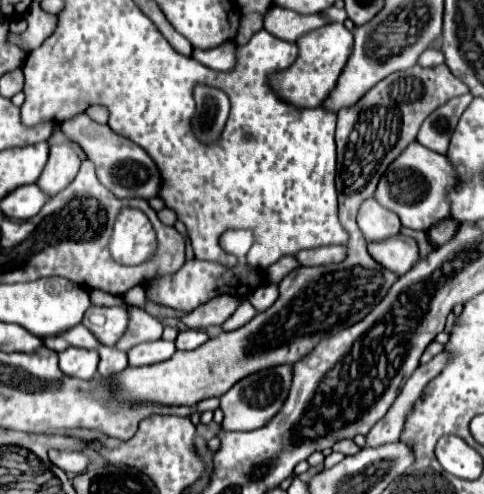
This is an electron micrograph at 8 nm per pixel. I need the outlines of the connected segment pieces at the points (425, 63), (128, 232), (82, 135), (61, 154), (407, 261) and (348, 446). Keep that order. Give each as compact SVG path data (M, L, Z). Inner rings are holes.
M426 49L422 55L420 55L420 61L418 61L422 67L432 67L432 65L440 65L444 63L444 55L440 49Z
M122 209L110 239L110 253L122 265L140 265L156 253L156 233L138 209Z
M86 113L62 123L60 129L96 165L96 175L100 183L104 183L104 187L108 187L108 191L112 191L118 199L126 199L126 197L150 199L158 195L158 189L162 183L160 173L156 163L148 157L148 153L142 147L138 147L130 139L120 137L116 133L112 133L112 141L110 141L110 127L94 123Z
M70 143L52 145L48 163L36 185L40 187L40 191L48 193L48 197L54 197L64 187L68 187L68 183L72 183L72 179L78 173L78 167L80 167L80 157L76 155Z
M394 235L392 239L382 239L380 243L368 243L368 253L382 267L404 275L418 261L418 245L412 237Z
M344 439L344 441L338 441L338 443L332 447L332 451L340 451L340 453L344 453L344 455L356 455L356 453L360 451L360 447L358 447L352 439Z

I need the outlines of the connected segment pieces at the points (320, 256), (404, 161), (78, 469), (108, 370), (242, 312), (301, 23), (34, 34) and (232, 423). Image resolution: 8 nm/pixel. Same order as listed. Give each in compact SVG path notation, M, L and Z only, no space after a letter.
M332 245L332 247L318 247L316 251L300 251L296 253L296 259L300 265L328 265L336 263L344 257L342 245Z
M410 143L410 147L406 147L402 155L392 161L388 171L380 177L374 199L388 211L394 211L404 227L428 231L432 225L450 215L446 189L452 183L456 183L456 173L444 155L430 151L420 143Z
M52 449L50 451L50 461L56 467L60 467L62 471L76 473L76 475L84 473L86 467L90 465L90 459L80 451L56 451L56 449Z
M100 345L100 363L98 363L98 375L102 377L112 377L120 371L124 371L124 367L128 367L128 359L124 351L118 351L116 347L106 347Z
M242 301L242 303L238 305L238 309L234 311L234 315L222 325L222 329L224 329L224 331L238 329L238 327L242 327L246 321L250 321L254 315L256 315L256 309L254 309L248 301Z
M274 5L274 9L268 11L268 15L264 15L263 27L276 38L294 43L300 35L312 29L318 29L334 21L344 21L344 19L346 19L346 11L338 7L330 7L328 11L322 11L316 15L300 15L296 11Z
M32 3L28 12L28 29L26 29L24 33L20 33L20 35L14 35L14 33L8 35L8 43L18 45L18 47L24 49L24 51L26 51L26 49L30 51L30 49L34 49L34 47L40 47L42 41L44 41L46 37L50 37L52 31L54 31L54 27L56 27L56 15L50 15L50 13L42 11L38 3Z
M278 365L272 369L264 369L260 373L248 375L242 381L238 381L230 391L226 391L220 397L220 409L224 413L222 427L226 431L250 431L266 425L272 415L276 415L282 407L282 403L288 397L292 383L292 367L290 365Z

